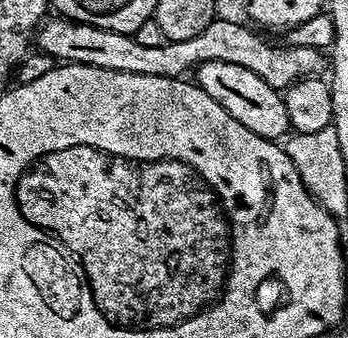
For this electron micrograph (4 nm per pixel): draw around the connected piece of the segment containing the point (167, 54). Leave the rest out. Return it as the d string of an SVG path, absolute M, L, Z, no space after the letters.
M216 19L209 23L209 27L205 27L205 31L201 31L201 35L193 35L193 39L168 41L161 47L145 47L142 43L137 43L135 36L130 33L98 29L80 21L51 20L44 20L40 24L37 30L37 45L42 52L48 53L59 63L92 65L109 71L176 79L190 74L206 61L237 63L239 67L249 67L253 75L261 75L265 83L280 91L286 91L290 85L306 77L318 77L325 69L325 57L320 50L283 43L274 45L273 42L266 41L261 34L254 33L250 24L242 25L239 21Z

